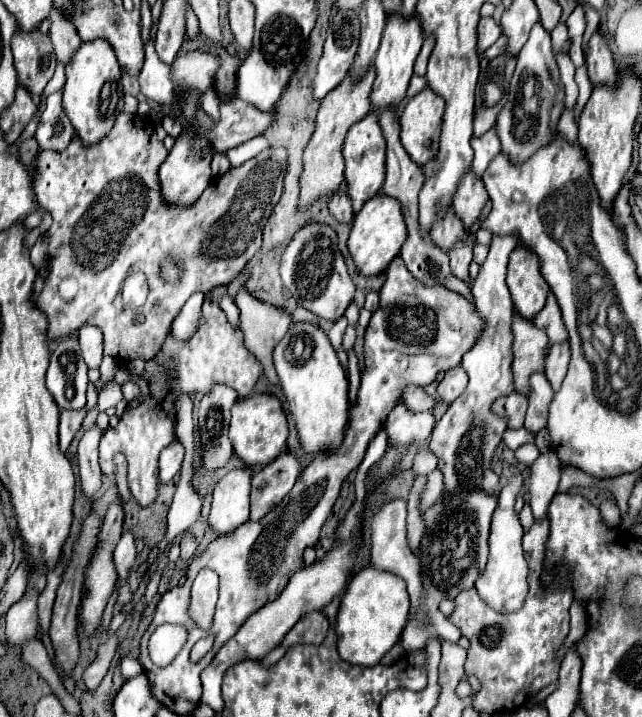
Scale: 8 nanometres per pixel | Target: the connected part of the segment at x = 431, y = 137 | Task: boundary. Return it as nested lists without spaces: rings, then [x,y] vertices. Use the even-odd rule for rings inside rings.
[[[430,87],[408,101],[400,115],[400,141],[416,165],[426,165],[438,153],[444,99]]]

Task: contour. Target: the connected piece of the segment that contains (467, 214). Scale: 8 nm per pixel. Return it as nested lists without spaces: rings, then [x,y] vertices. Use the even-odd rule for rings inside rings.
[[[472,171],[464,173],[458,183],[458,189],[454,193],[452,209],[462,219],[466,229],[470,229],[470,225],[478,219],[486,201],[488,201],[488,193],[484,189],[482,179],[476,177]]]

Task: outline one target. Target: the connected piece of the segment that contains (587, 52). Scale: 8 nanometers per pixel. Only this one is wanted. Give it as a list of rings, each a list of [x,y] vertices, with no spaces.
[[[596,31],[584,49],[584,61],[588,67],[588,77],[592,83],[612,85],[616,81],[616,65],[606,37]]]

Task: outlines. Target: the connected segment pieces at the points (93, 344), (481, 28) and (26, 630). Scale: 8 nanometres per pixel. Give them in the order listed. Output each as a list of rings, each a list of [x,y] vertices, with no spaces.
[[[84,325],[78,329],[78,341],[82,347],[82,357],[88,367],[98,367],[102,361],[102,331],[98,327]]]
[[[492,17],[480,19],[480,25],[478,25],[478,53],[484,53],[500,35],[502,35],[502,27]]]
[[[30,591],[26,597],[10,605],[6,613],[6,639],[8,643],[22,645],[38,633],[38,611],[36,611],[38,593]]]

